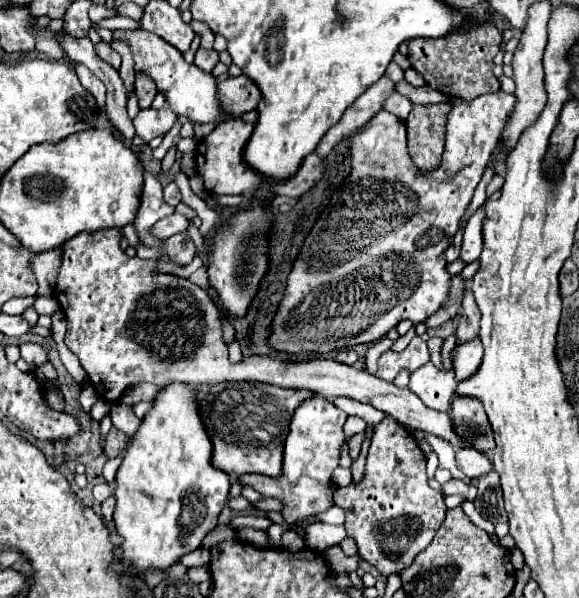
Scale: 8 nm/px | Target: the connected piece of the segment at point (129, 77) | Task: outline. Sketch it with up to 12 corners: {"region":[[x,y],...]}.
{"region":[[112,41],[112,49],[122,57],[120,77],[134,89],[134,63],[130,49],[122,41]]}

